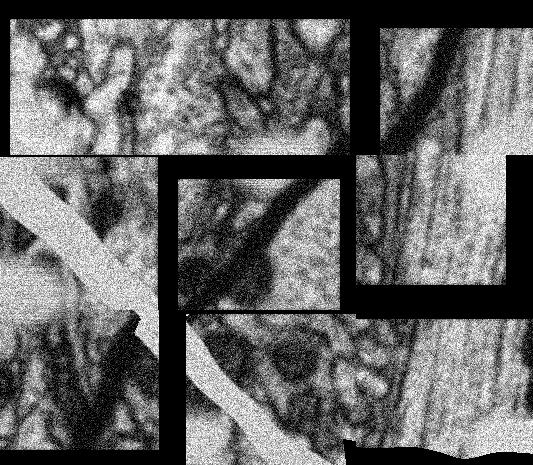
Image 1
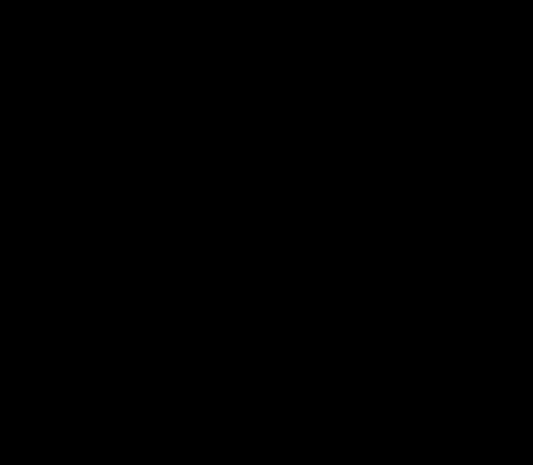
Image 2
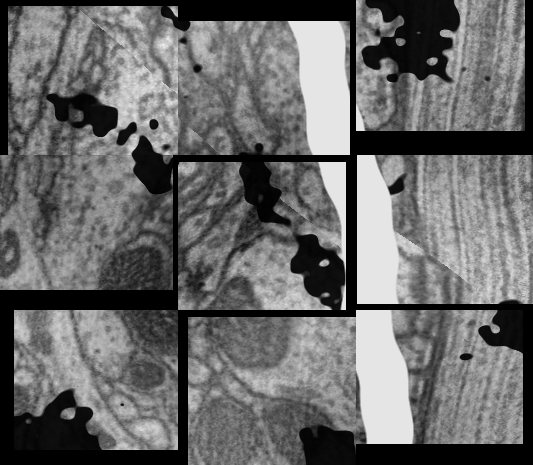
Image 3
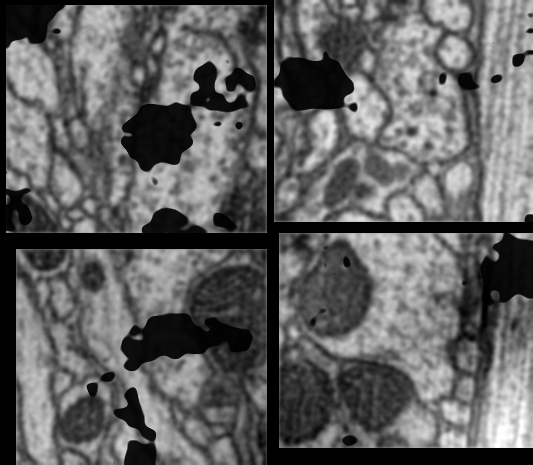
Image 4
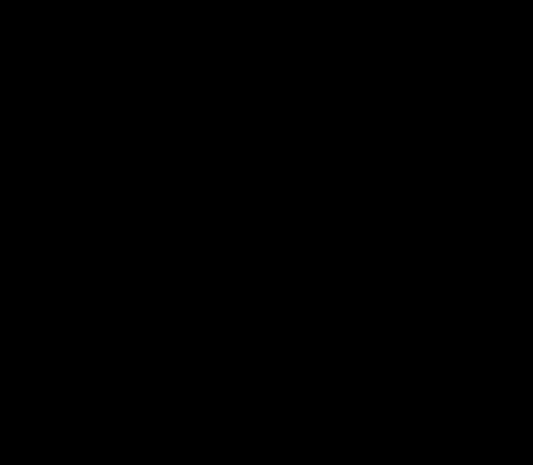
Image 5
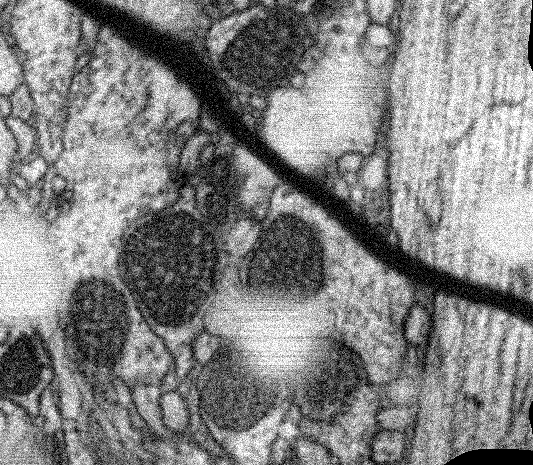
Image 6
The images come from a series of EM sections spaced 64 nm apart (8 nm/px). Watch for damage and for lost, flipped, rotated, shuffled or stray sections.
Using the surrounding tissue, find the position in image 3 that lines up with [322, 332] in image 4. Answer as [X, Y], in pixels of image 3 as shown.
[249, 371]

